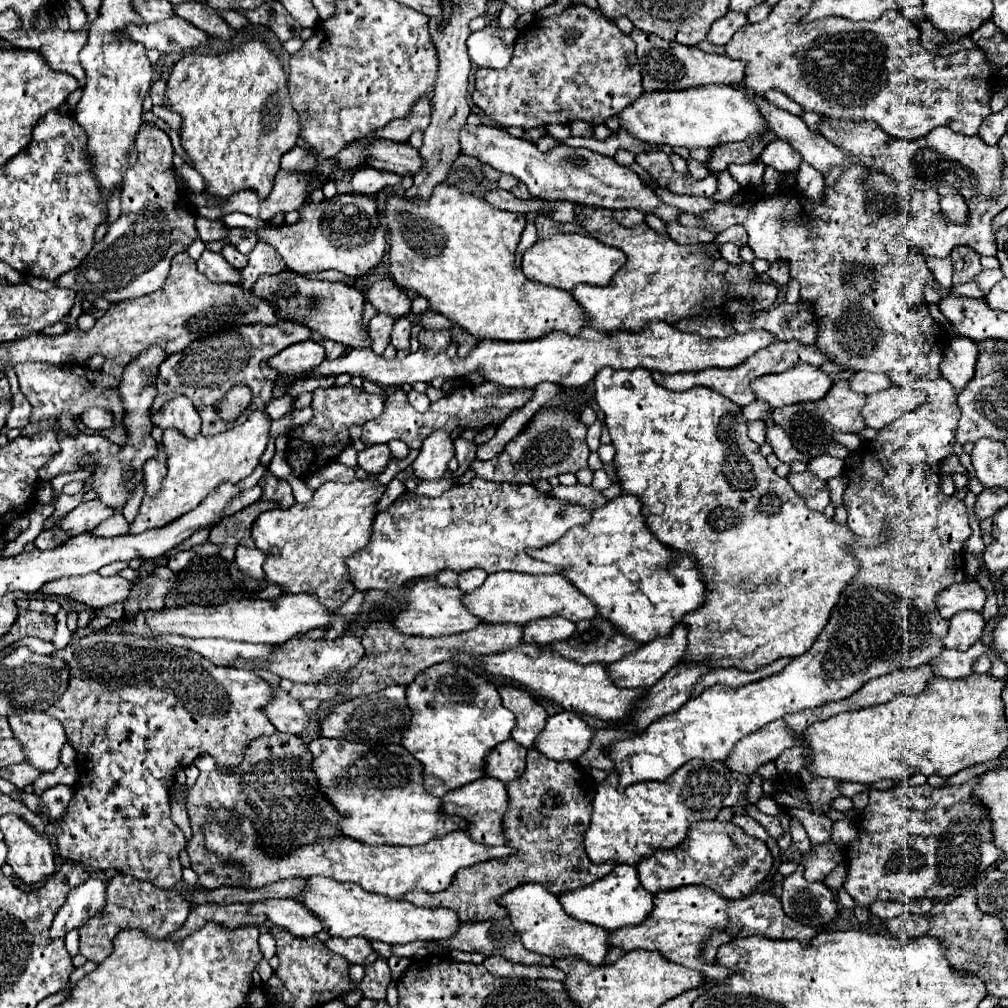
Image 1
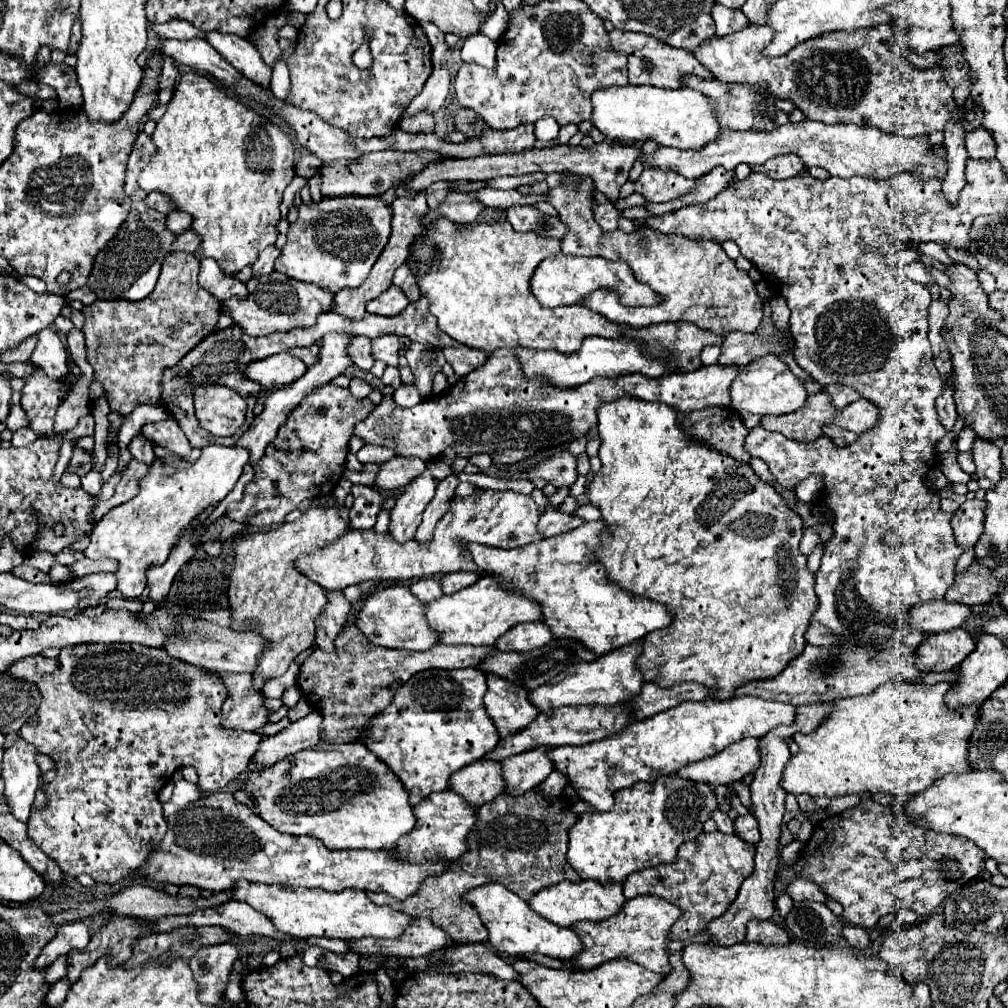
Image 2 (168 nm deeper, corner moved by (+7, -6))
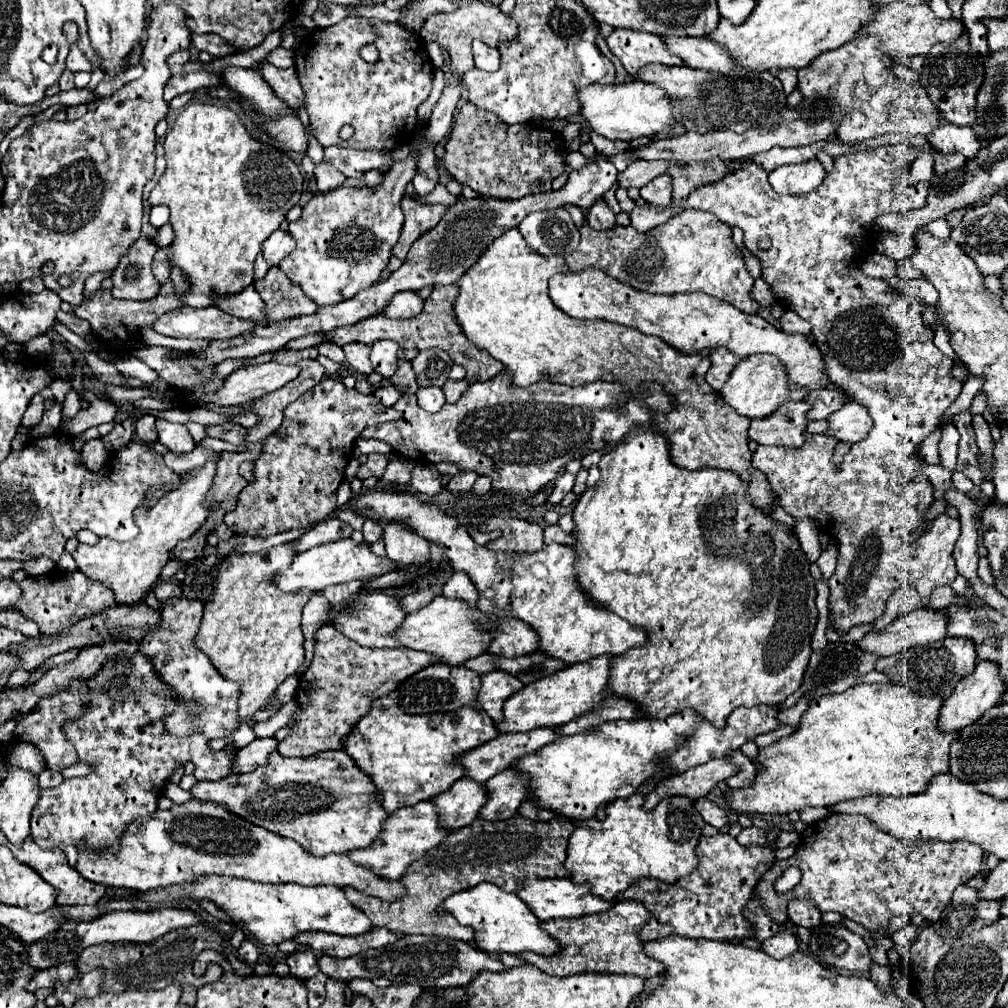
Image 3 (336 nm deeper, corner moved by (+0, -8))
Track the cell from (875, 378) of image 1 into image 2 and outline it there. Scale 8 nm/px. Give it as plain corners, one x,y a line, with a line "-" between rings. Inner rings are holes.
840,384
824,386
822,392
826,392
826,394
830,396
830,402
832,402
832,406
836,406
836,408
844,408
844,406
848,406
850,402
856,402
856,400
860,398
852,388
840,386

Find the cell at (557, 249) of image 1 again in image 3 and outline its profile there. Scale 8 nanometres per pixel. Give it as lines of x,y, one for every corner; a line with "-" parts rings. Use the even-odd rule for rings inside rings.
589,266
579,272
555,274
549,280
549,298
559,310
579,320
599,318
615,324
625,324
637,328
647,334
655,334
663,338
667,344
679,348
681,352
701,352
707,348
727,346
731,352
739,356
751,354
773,354
777,356
789,374
789,388
835,388
827,382
823,374
823,358
813,342
809,342
801,334
785,334
777,330
773,324
763,320
761,316
745,314
743,310
717,300
713,296
705,296
703,292
693,294
649,294
639,292
615,278
611,278
601,268

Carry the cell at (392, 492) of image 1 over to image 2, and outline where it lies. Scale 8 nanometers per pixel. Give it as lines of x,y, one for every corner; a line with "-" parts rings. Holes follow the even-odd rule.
352,486
350,494
354,496
354,504
350,508
350,526
360,530
370,530
376,522
378,512
382,510
384,496
370,486

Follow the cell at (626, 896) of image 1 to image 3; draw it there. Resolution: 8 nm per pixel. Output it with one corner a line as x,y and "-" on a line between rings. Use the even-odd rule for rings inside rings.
529,876
525,888
517,890
517,894
521,896
521,900
531,908
531,912
533,912
539,920
577,918
577,916
585,916
585,914
599,914
599,912
607,912
607,910
613,906
613,902
595,896
595,894
591,892
591,886
589,886
589,884
575,884
575,882
569,880
569,878
543,880
543,878

